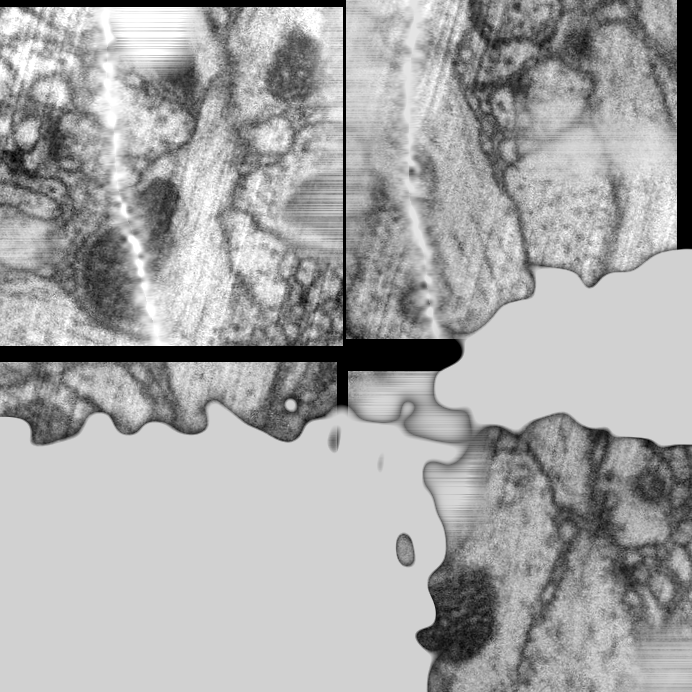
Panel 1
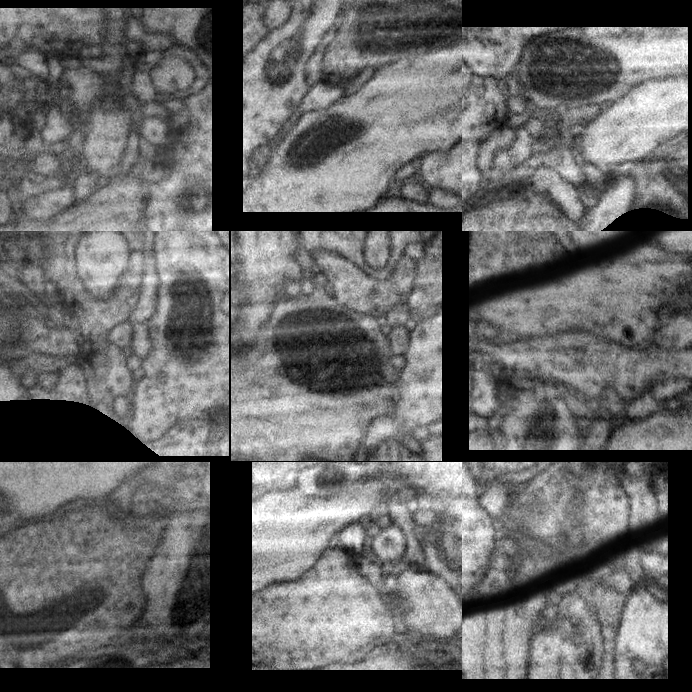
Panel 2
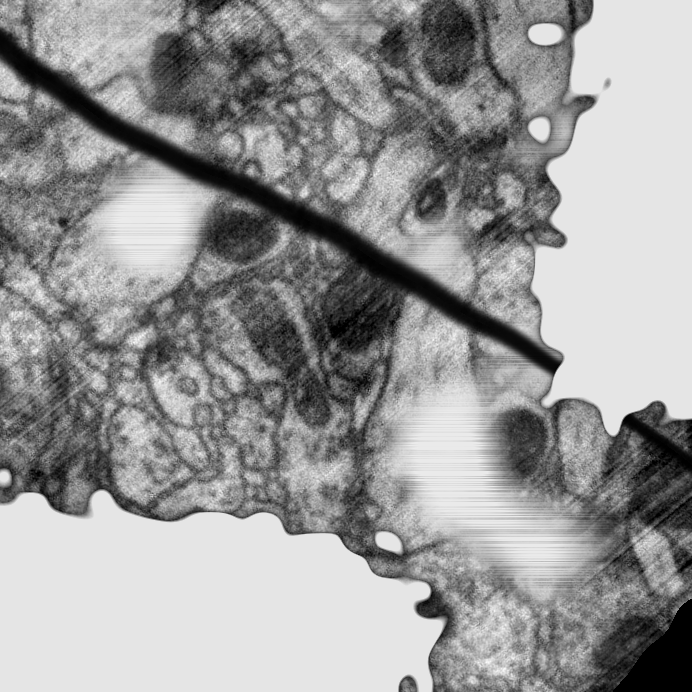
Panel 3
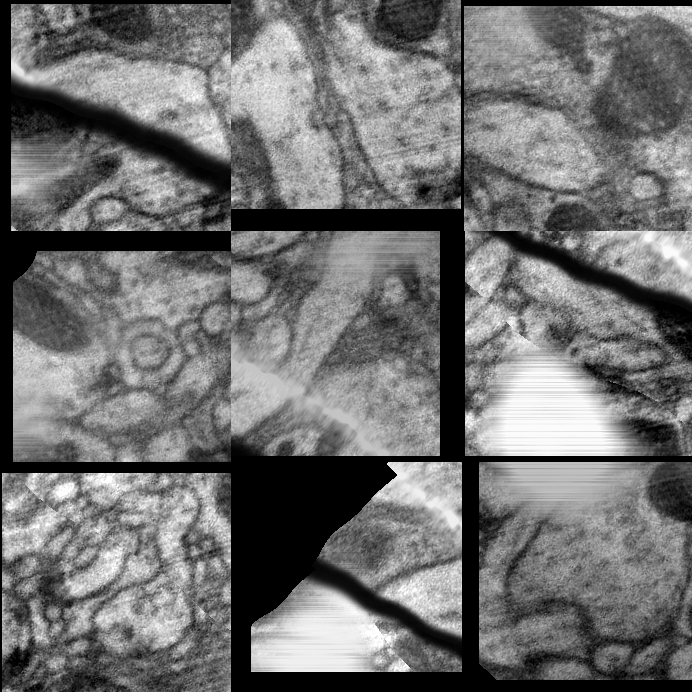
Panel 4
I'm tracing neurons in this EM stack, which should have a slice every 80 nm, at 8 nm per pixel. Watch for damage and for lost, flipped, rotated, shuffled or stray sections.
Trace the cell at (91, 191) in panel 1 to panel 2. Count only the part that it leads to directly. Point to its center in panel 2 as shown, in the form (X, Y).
(354, 289)

